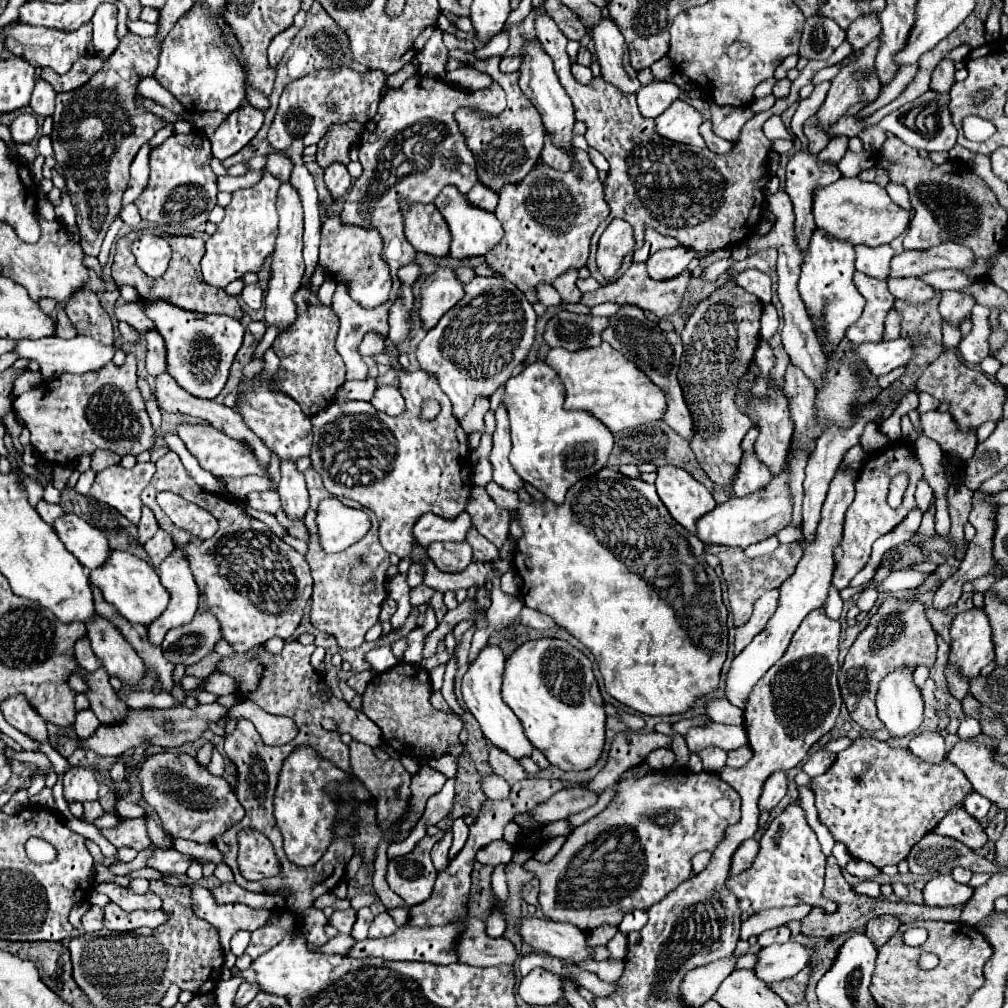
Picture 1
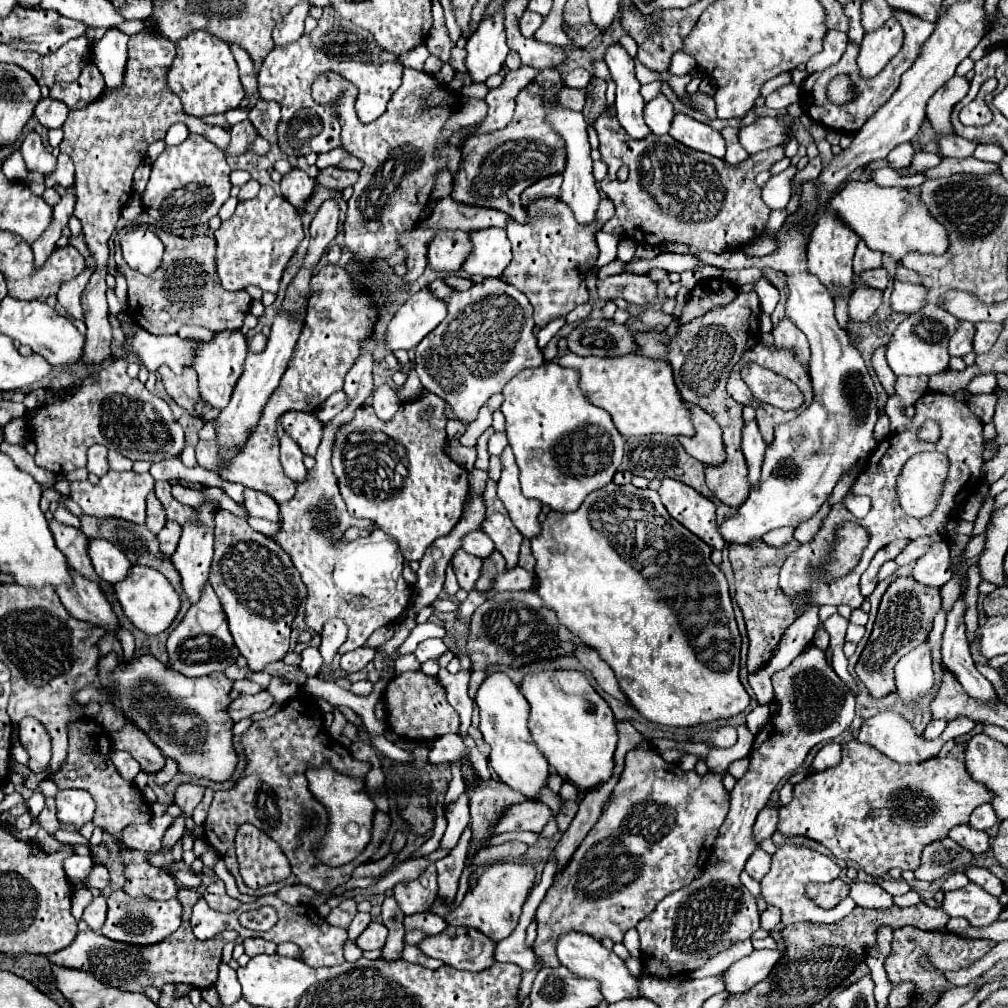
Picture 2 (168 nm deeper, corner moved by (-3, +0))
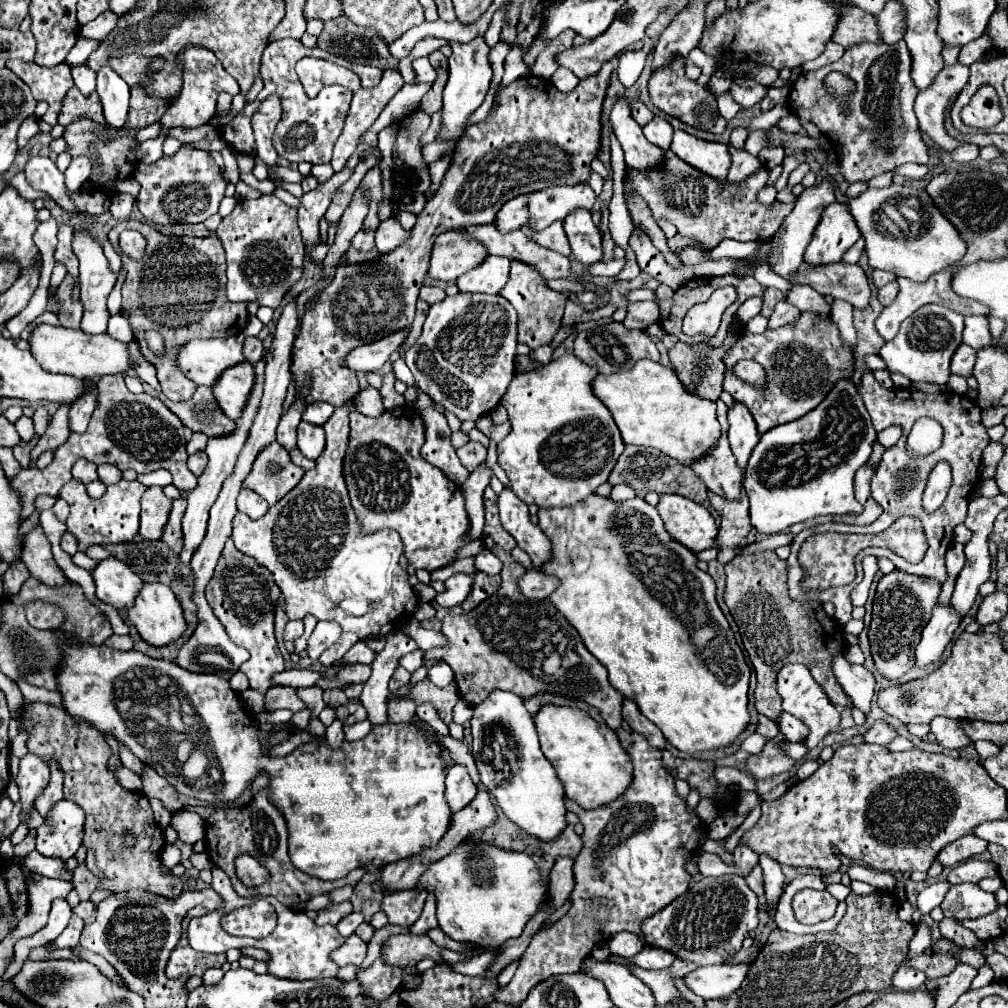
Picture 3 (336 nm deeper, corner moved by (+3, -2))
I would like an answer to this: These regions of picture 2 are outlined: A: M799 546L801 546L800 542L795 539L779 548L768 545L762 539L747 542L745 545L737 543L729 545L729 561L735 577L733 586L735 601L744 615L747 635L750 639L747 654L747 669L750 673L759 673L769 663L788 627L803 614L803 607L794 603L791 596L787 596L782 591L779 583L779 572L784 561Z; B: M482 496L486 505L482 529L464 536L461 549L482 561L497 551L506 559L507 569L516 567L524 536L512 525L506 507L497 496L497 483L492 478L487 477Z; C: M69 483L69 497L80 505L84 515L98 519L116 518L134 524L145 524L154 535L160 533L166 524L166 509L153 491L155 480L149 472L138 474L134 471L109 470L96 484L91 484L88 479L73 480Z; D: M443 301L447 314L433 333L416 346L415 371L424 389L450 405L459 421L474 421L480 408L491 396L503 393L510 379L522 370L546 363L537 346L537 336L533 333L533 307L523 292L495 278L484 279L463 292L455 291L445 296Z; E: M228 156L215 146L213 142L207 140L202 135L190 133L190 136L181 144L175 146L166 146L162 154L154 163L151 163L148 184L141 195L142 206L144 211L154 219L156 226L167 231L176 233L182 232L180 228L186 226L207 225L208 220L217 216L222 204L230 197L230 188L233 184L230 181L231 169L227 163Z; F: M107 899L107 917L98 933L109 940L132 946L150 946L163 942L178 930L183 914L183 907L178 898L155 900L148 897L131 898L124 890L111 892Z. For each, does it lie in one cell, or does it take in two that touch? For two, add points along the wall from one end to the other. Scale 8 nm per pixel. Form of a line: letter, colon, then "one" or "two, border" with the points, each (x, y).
A: one
B: two, border (481, 530), (494, 544), (495, 550)
C: two, border (152, 491), (147, 494), (145, 499), (145, 523)
D: one
E: one
F: one

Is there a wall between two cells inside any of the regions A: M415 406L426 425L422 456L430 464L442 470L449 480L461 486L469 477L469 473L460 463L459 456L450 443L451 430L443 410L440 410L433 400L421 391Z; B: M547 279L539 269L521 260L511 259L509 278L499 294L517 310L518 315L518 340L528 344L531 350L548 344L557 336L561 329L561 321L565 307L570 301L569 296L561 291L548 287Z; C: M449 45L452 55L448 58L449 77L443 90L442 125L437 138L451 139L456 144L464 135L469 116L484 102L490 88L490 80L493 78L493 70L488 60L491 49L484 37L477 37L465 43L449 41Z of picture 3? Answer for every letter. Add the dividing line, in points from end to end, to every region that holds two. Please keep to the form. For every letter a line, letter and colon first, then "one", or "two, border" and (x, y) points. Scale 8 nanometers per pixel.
A: one
B: one
C: one

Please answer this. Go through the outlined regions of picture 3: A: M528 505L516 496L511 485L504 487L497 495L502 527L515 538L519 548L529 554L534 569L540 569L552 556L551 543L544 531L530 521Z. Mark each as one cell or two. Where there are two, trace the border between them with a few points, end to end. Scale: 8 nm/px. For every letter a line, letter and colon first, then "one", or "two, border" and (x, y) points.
A: one

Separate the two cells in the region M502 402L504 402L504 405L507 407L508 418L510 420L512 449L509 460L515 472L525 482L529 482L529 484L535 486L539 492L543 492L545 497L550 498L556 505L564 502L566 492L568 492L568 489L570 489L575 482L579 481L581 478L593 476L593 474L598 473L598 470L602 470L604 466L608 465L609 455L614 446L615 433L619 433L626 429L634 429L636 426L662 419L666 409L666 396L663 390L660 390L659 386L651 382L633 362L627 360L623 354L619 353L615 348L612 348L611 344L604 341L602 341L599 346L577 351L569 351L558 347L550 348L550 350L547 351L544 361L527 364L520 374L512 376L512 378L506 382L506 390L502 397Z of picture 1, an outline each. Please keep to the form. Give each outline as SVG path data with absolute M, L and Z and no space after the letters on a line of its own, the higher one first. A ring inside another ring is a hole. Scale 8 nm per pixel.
M608 342L577 351L550 348L544 361L557 372L563 384L565 410L591 414L613 434L663 417L666 409L663 390Z
M545 361L527 364L523 371L512 376L506 382L506 390L502 402L507 407L510 420L510 436L512 449L509 460L517 475L531 486L535 486L554 504L564 502L566 492L581 478L593 476L608 465L608 459L614 446L614 434L603 423L583 411L568 411L564 407L565 390L557 372Z

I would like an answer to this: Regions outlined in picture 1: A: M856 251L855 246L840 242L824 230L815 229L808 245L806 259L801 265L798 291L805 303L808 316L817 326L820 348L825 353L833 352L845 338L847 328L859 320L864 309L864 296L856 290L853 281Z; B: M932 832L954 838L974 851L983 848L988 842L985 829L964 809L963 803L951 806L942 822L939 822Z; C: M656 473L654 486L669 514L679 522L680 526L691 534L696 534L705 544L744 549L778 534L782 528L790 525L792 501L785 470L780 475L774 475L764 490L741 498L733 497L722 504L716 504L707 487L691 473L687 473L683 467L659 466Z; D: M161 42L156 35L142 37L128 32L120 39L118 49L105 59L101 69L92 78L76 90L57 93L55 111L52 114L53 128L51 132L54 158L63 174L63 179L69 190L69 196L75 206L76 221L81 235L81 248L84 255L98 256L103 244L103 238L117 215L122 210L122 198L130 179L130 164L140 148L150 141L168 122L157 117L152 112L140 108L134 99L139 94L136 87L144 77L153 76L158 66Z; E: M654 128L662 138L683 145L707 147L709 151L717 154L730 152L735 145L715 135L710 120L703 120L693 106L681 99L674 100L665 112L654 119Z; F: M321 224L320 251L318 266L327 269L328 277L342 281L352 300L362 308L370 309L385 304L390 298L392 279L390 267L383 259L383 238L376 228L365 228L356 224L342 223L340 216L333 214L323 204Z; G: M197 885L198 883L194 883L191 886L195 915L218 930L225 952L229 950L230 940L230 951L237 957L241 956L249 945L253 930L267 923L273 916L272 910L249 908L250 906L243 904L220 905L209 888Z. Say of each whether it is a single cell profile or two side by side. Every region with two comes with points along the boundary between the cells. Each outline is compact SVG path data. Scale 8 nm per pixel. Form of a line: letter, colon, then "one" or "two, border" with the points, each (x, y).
A: one
B: one
C: two, border (716, 504), (695, 523), (696, 533)
D: one
E: two, border (704, 120), (698, 126), (698, 131), (706, 146)
F: one
G: two, border (251, 933), (247, 929), (240, 928), (232, 934), (230, 940)

